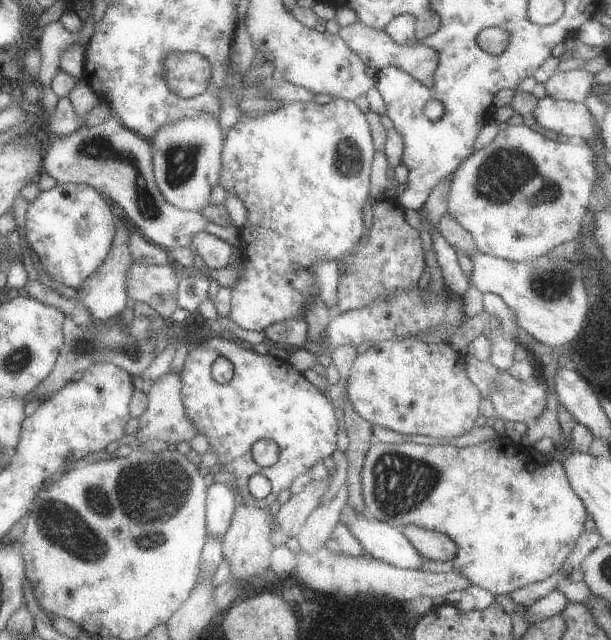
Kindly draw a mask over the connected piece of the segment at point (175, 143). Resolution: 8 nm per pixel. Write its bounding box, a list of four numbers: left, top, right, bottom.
[150,115,227,212]

